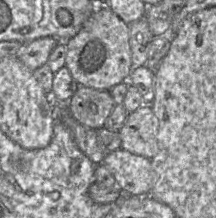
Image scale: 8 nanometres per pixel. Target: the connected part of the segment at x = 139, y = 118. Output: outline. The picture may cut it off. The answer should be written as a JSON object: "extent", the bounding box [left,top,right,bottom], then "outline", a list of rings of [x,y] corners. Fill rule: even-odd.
{"extent":[121,104,159,159],"outline":[[[142,104],[130,112],[121,129],[121,148],[148,159],[159,151],[157,143],[158,119],[150,104]]]}

